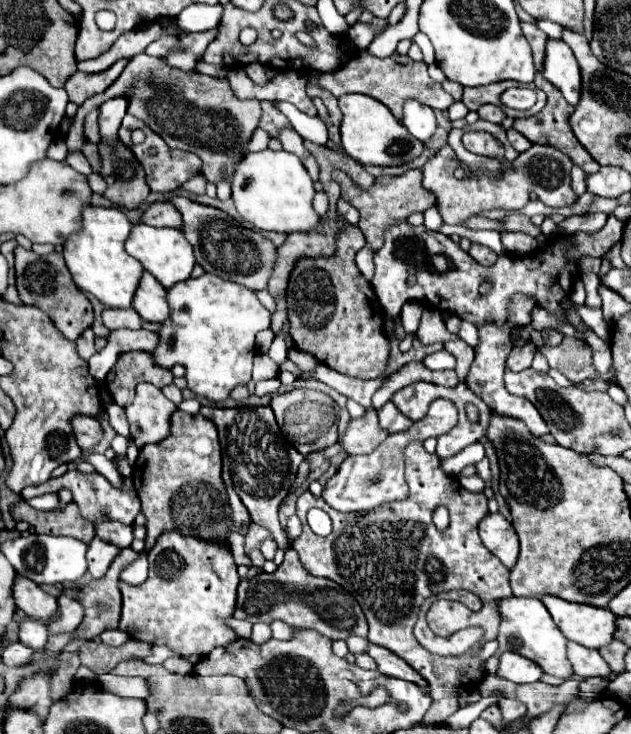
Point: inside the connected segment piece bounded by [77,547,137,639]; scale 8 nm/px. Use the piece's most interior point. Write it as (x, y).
(102, 600)

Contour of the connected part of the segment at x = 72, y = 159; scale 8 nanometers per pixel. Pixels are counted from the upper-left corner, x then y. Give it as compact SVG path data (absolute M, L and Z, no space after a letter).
M81 151L69 153L69 155L67 155L67 163L69 163L75 171L79 171L79 173L83 173L83 175L89 175L89 173L93 171L91 165L89 165L89 161L85 159L85 155L83 155Z

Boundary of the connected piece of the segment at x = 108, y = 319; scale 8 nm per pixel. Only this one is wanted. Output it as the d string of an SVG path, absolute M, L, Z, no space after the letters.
M105 309L103 311L103 325L109 331L117 329L141 329L143 319L135 309Z

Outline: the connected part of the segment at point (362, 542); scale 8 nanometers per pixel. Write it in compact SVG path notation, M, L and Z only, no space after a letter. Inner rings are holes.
M419 441L409 443L405 449L405 479L409 483L407 501L387 503L369 513L339 513L333 507L327 507L327 503L321 497L315 497L309 491L305 491L297 501L297 515L303 523L303 533L299 539L295 539L293 547L299 553L303 567L311 575L327 577L327 579L339 583L343 589L347 589L357 599L357 603L363 607L363 613L369 623L367 639L371 643L377 643L377 645L393 651L401 659L405 659L429 683L431 697L435 701L439 701L441 697L459 697L463 691L475 689L485 679L487 671L485 671L485 661L475 659L475 653L479 653L479 649L465 653L461 657L439 657L439 655L431 655L429 651L419 647L419 643L413 635L413 627L415 627L415 617L419 613L421 603L427 597L435 595L437 591L451 591L451 589L471 591L483 601L483 609L479 613L475 613L473 625L479 625L485 629L485 641L497 639L497 631L499 631L499 623L501 623L497 603L501 599L511 597L509 569L481 543L479 533L477 533L481 519L489 515L487 497L483 493L469 493L467 489L463 489L459 485L459 481L455 477L447 477L439 467L439 457L427 453L423 449L423 443L419 443ZM437 505L445 505L451 515L451 523L445 533L437 533L437 529L431 521L433 507L437 507ZM313 507L327 511L329 517L333 519L331 535L319 537L307 525L307 511ZM429 557L435 557L435 567L427 565Z

